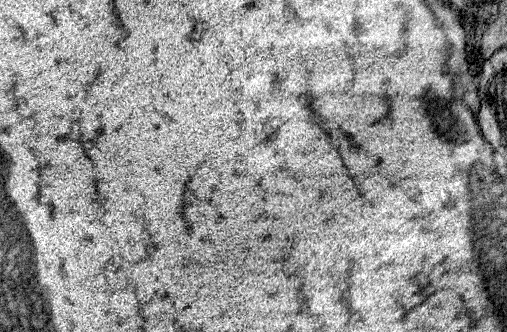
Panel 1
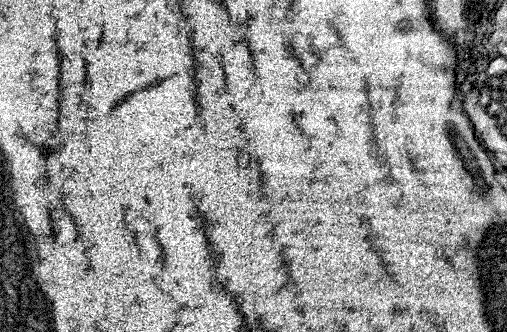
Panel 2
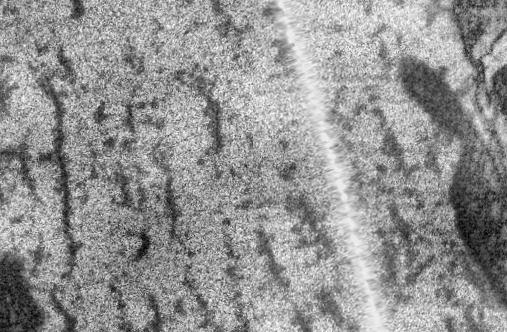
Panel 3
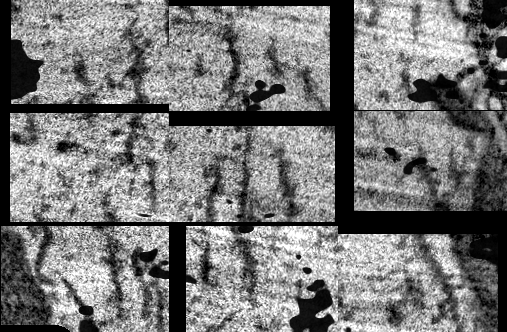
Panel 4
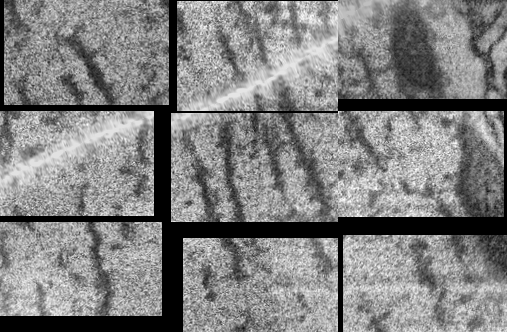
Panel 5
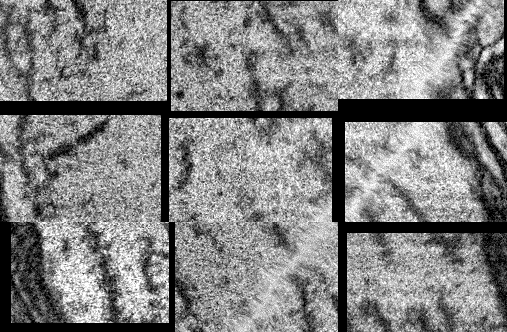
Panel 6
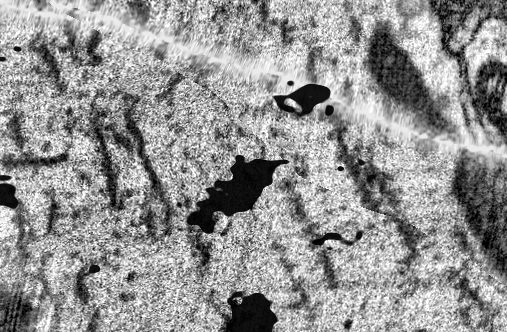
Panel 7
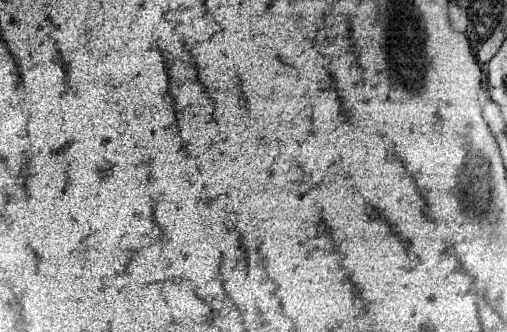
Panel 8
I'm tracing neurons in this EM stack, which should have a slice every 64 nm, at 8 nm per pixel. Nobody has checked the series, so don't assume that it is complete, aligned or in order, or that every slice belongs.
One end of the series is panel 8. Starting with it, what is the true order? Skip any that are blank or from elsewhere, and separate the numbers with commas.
8, 5, 7, 3, 4, 1, 6, 2

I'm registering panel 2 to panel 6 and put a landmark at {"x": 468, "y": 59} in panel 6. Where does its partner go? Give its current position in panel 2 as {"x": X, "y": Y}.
{"x": 470, "y": 77}

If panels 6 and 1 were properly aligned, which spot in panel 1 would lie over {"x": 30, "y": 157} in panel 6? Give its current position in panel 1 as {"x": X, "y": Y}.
{"x": 42, "y": 139}

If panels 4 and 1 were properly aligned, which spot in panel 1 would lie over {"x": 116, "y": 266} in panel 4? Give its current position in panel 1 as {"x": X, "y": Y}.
{"x": 115, "y": 268}

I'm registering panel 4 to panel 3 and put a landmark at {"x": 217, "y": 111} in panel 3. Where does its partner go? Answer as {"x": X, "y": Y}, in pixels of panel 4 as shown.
{"x": 213, "y": 105}

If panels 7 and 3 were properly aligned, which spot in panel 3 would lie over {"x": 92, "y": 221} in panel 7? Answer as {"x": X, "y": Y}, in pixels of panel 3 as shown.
{"x": 75, "y": 219}

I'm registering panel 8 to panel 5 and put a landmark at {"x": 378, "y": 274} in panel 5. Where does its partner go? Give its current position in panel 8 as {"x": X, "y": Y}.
{"x": 370, "y": 262}

